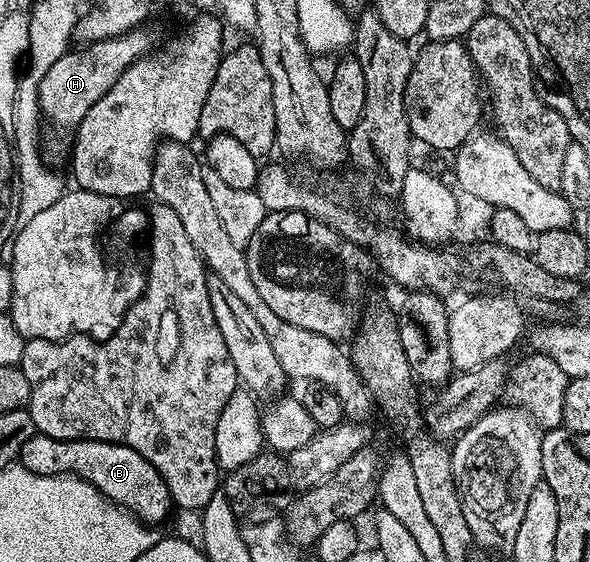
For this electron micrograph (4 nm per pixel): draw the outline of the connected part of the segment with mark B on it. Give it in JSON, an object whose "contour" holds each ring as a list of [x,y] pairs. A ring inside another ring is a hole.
{"contour":[[[35,435],[23,443],[19,463],[35,475],[71,473],[74,477],[81,477],[94,485],[108,501],[126,509],[150,527],[160,526],[160,521],[175,509],[167,483],[163,483],[163,475],[159,475],[139,451],[126,445],[106,441],[60,441]]]}

